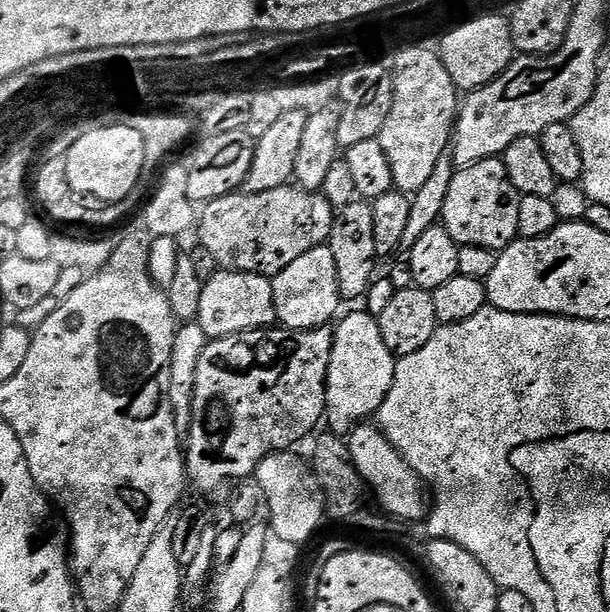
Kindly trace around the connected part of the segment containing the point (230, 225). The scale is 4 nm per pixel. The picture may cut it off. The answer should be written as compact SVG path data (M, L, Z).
M289 183L282 187L274 187L274 191L261 193L246 193L237 191L227 193L207 202L198 213L198 244L206 247L210 255L214 255L217 266L230 273L257 273L260 277L273 278L278 276L286 267L316 246L327 242L333 229L335 208L323 197L323 194L307 190Z

